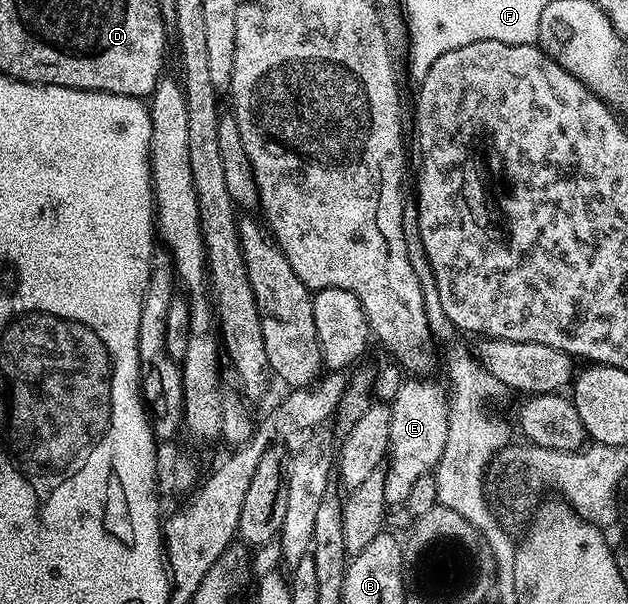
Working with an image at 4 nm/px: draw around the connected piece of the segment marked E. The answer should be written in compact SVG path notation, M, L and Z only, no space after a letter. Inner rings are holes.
M406 379L396 392L394 400L389 402L392 415L392 433L390 435L390 452L384 465L384 499L387 506L406 504L408 493L415 486L416 479L422 475L434 473L439 459L444 455L444 445L448 440L449 403L448 393L430 379Z

